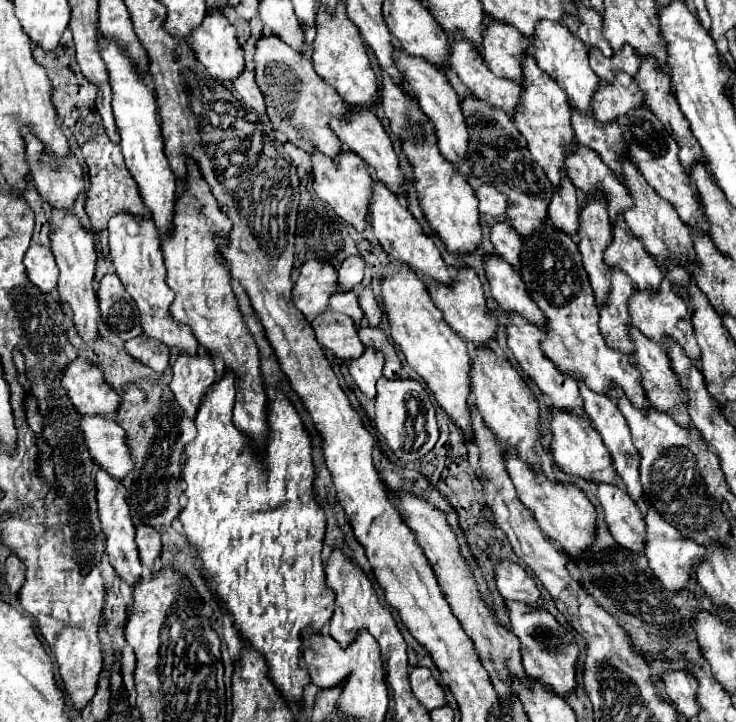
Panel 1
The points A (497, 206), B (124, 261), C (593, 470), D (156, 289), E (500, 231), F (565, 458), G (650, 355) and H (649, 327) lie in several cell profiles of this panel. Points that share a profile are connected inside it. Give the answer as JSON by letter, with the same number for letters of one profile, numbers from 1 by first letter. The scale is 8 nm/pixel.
{"A":1,"B":2,"C":3,"D":2,"E":4,"F":3,"G":5,"H":6}

